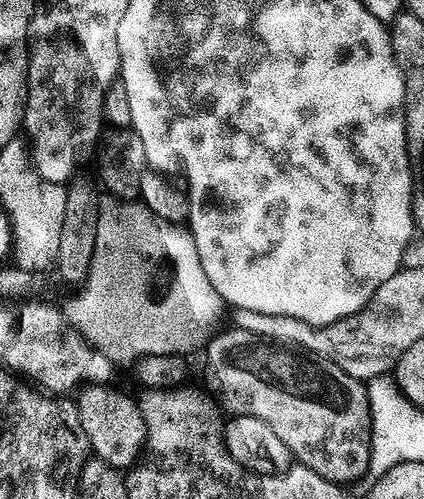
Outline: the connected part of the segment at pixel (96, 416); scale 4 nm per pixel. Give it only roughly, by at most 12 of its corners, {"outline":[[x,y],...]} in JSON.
{"outline":[[102,382],[76,396],[97,459],[129,469],[146,439],[133,395]]}

